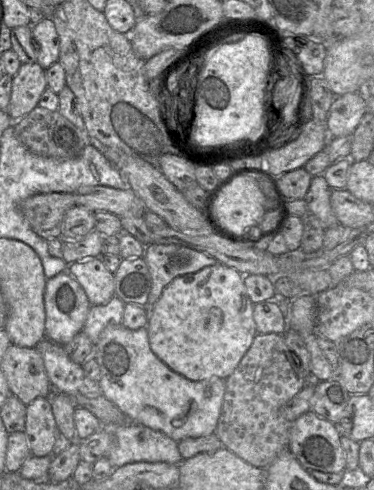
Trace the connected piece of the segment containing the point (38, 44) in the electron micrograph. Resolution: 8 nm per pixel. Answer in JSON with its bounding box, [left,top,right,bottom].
[32,16,59,69]

